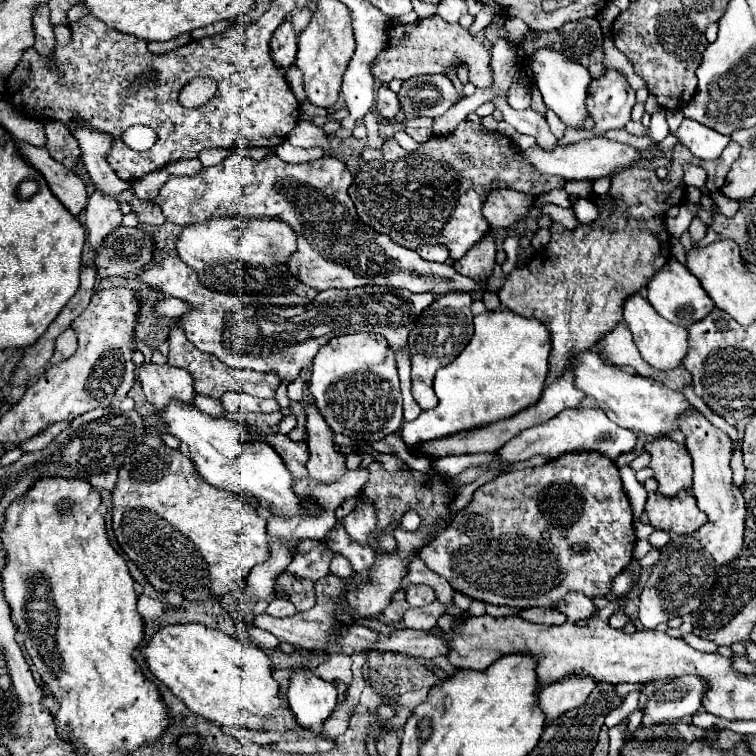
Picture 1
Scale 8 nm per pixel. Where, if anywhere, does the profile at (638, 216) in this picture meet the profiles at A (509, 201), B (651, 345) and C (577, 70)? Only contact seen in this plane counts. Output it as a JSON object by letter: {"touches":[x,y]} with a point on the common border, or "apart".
{"A":"apart","B":{"touches":[625,300]},"C":"apart"}

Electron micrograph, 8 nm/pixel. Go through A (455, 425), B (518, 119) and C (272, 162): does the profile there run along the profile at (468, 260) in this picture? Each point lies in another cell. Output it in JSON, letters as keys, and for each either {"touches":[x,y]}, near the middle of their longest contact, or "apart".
{"A":"apart","B":"apart","C":{"touches":[465,275]}}

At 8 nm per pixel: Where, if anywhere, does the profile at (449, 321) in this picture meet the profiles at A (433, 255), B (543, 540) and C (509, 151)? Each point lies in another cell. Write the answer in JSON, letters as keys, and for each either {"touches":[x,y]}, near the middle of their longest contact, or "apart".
{"A":"apart","B":"apart","C":"apart"}

